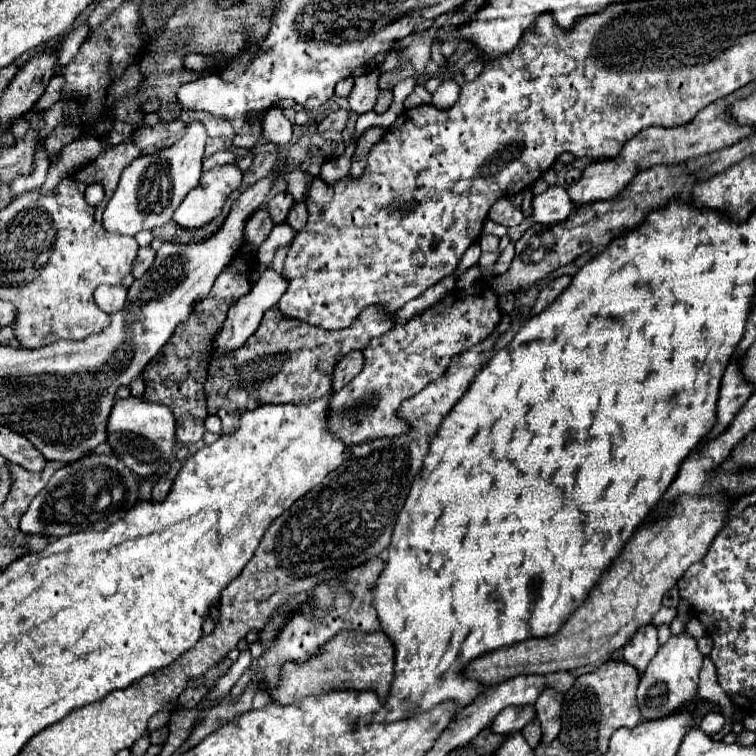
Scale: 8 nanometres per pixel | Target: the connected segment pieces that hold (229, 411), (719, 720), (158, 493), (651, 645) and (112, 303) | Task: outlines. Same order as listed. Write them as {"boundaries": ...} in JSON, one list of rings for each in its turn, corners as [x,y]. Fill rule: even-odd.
{"boundaries":[[[[274,306],[264,314],[258,330],[252,334],[252,338],[248,338],[248,342],[242,348],[238,348],[236,352],[232,352],[228,356],[214,358],[210,362],[208,378],[206,378],[208,412],[216,414],[222,420],[222,432],[230,434],[230,432],[238,430],[240,414],[246,410],[254,410],[262,404],[314,402],[330,392],[332,372],[342,356],[346,356],[348,352],[354,352],[354,350],[364,350],[364,346],[368,346],[368,342],[374,336],[384,334],[392,326],[394,326],[394,318],[392,318],[392,322],[388,322],[388,318],[376,318],[376,314],[368,314],[368,310],[364,310],[364,314],[360,314],[360,318],[356,318],[356,322],[352,326],[348,326],[348,330],[330,330],[328,332],[328,330],[320,330],[318,326],[308,326],[308,322],[300,322],[296,318],[288,318],[288,316],[284,318],[284,314],[278,310],[278,306]]],[[[706,712],[702,722],[700,722],[700,728],[706,732],[706,734],[714,734],[714,732],[720,732],[722,726],[724,726],[724,716],[720,712]]],[[[168,478],[156,480],[156,484],[154,484],[154,488],[152,488],[152,500],[154,500],[154,502],[164,500],[164,498],[168,496],[168,492],[170,492],[170,486],[172,486],[172,482],[170,482]]],[[[652,624],[642,626],[634,638],[624,646],[624,662],[634,666],[640,674],[658,652],[658,630]]],[[[100,286],[98,288],[98,306],[108,312],[114,314],[116,310],[122,310],[124,302],[126,302],[126,288],[124,286]]]]}

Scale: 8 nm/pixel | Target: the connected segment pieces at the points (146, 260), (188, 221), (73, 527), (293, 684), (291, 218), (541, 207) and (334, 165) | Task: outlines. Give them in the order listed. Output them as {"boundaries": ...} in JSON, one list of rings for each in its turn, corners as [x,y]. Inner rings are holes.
{"boundaries":[[[[148,246],[148,248],[140,248],[138,254],[136,254],[136,260],[134,260],[134,264],[132,264],[132,276],[134,276],[134,278],[140,278],[140,276],[152,266],[154,256],[156,256],[156,252],[154,252],[150,246]]],[[[236,164],[216,166],[202,174],[200,184],[184,198],[182,206],[176,208],[172,220],[186,230],[208,226],[220,216],[226,198],[238,190],[242,182],[242,170]]],[[[88,454],[72,464],[62,466],[46,484],[46,488],[30,502],[26,514],[20,518],[20,532],[22,534],[44,534],[44,536],[66,536],[70,532],[82,530],[106,530],[112,526],[120,516],[128,512],[138,502],[142,478],[136,476],[122,458],[112,454]],[[60,488],[72,488],[70,494],[56,498],[54,492]],[[84,500],[94,500],[94,504],[84,504]]],[[[340,632],[328,640],[306,662],[284,662],[280,668],[280,680],[276,688],[268,688],[266,694],[272,702],[292,704],[306,696],[316,696],[332,690],[372,690],[380,698],[388,696],[394,678],[394,650],[384,632]]],[[[298,202],[298,204],[290,210],[290,214],[288,214],[288,224],[290,224],[294,230],[300,230],[300,228],[304,226],[304,222],[306,222],[306,208]]],[[[552,186],[544,194],[534,196],[532,206],[534,206],[534,218],[540,224],[564,222],[568,218],[568,214],[572,214],[572,210],[576,210],[566,188],[562,188],[562,186]]],[[[354,142],[344,150],[342,156],[338,158],[332,158],[332,160],[326,160],[322,164],[322,172],[320,172],[320,178],[326,182],[326,184],[336,184],[338,180],[346,178],[350,174],[350,164],[352,164],[352,154],[354,154]]]]}

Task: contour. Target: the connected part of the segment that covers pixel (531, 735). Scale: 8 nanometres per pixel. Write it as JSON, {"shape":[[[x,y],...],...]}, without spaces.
{"shape":[[[538,720],[528,722],[528,726],[522,728],[522,736],[526,738],[526,742],[528,742],[532,748],[536,748],[536,746],[540,744],[540,740],[542,740],[542,728],[540,728],[540,722],[538,722]]]}

